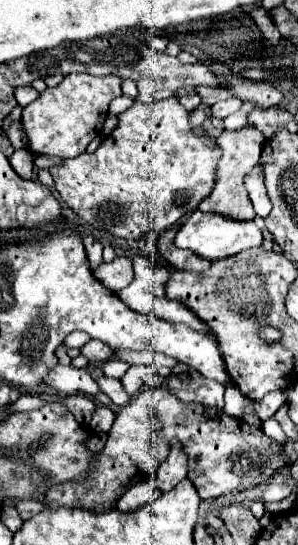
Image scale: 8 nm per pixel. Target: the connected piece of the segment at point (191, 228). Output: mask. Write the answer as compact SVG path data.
M194 210L190 212L190 216L186 218L186 222L182 224L182 228L178 230L174 244L178 248L188 248L192 252L196 252L198 256L204 258L224 258L224 256L232 256L238 254L246 248L252 246L260 246L262 244L262 232L258 230L258 226L252 220L230 220L226 216L220 216L216 212L202 212L202 210Z

